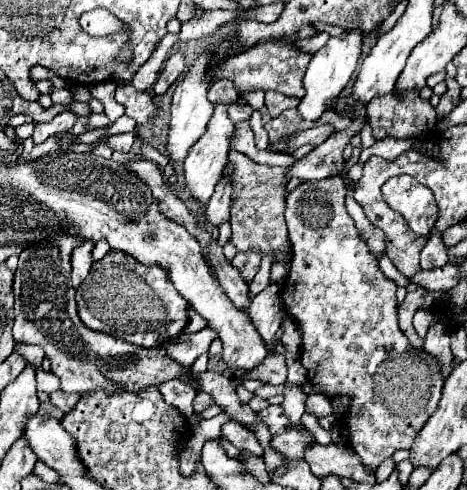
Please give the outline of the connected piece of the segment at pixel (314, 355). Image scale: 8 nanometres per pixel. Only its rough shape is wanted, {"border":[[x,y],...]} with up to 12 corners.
{"border":[[342,177],[286,199],[284,307],[370,471],[410,449],[444,375]]}

